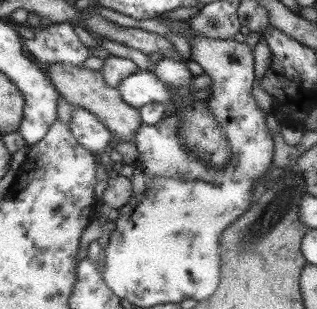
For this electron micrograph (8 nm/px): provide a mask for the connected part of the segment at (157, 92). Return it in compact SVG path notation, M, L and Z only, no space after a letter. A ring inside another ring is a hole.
M141 70L123 79L118 90L122 94L122 99L134 108L149 103L163 103L173 95L171 88L167 88L165 82L155 73Z

